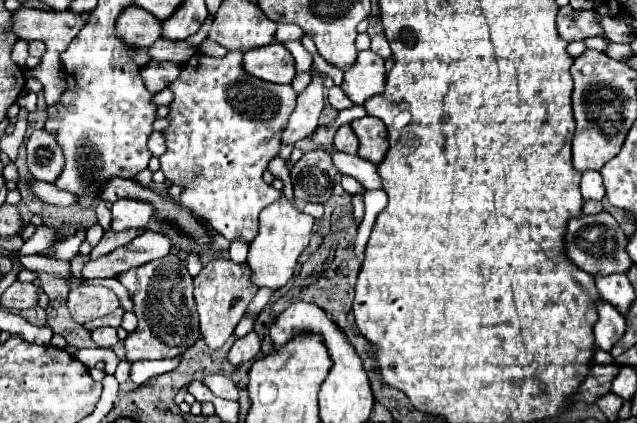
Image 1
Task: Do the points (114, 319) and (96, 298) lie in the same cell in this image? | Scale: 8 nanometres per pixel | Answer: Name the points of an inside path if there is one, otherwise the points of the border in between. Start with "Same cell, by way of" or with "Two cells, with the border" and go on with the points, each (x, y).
Two cells, with the border (84, 324), (88, 323), (89, 321), (92, 321), (93, 319), (105, 317), (105, 315), (108, 315), (109, 313), (113, 313), (113, 311), (120, 309)

